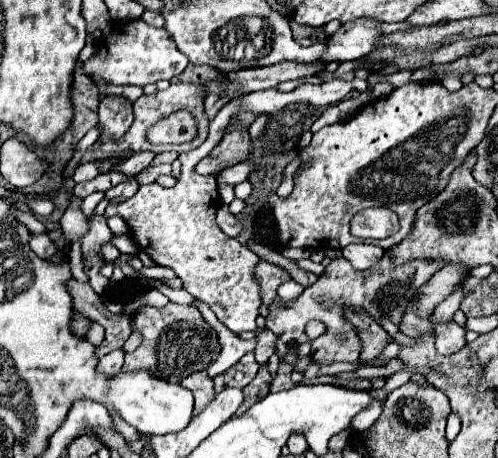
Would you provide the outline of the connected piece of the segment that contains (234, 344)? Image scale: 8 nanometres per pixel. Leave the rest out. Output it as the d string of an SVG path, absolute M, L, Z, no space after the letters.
M197 303L197 309L199 309L199 311L203 313L203 317L211 323L211 327L217 331L219 343L221 343L221 347L223 347L219 359L207 369L207 373L209 373L211 377L215 377L215 375L227 371L227 369L229 369L231 365L235 365L245 353L255 351L255 347L257 347L257 339L255 339L255 337L253 337L253 339L241 339L239 335L231 333L231 329L227 329L227 327L215 317L215 313L209 309L207 303Z

